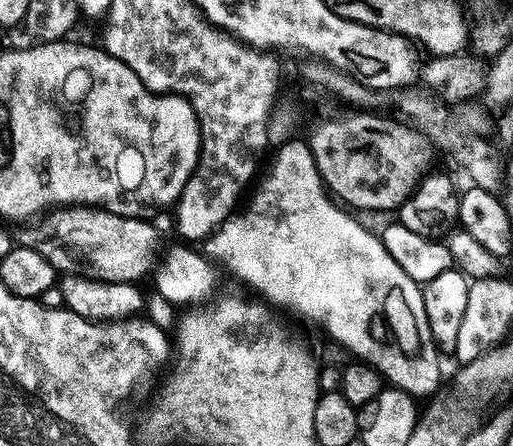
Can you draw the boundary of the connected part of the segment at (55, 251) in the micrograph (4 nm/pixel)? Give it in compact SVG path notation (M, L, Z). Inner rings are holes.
M65 205L45 212L35 223L25 224L28 226L21 231L19 244L38 251L64 275L77 273L95 281L140 283L147 273L149 276L157 256L156 229L150 222L143 217L119 217L102 207Z

